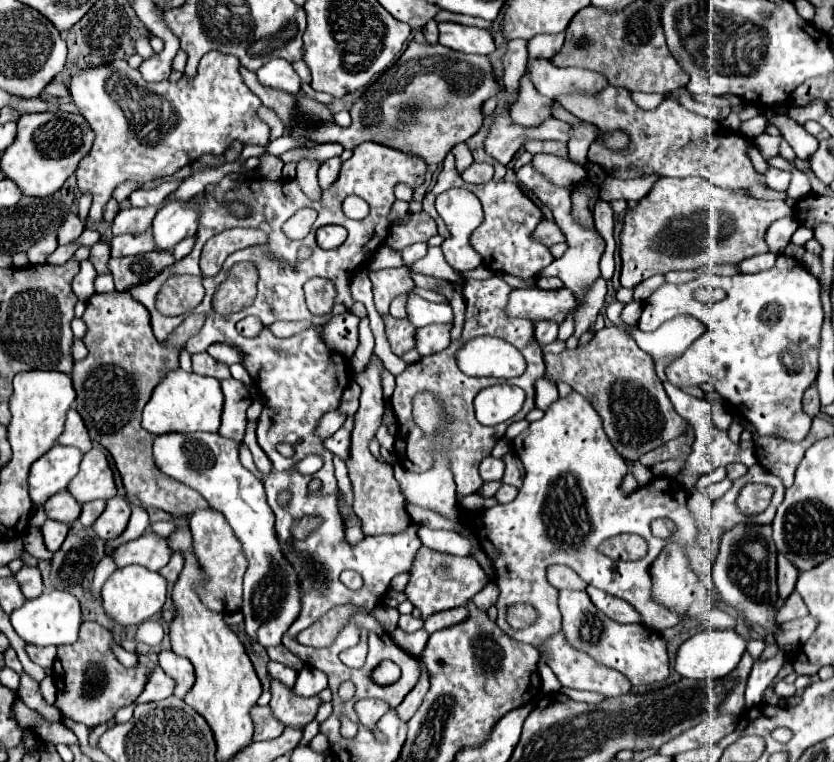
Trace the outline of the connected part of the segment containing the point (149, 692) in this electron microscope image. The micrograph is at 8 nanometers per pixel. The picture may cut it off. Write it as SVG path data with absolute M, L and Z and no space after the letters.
M157 665L151 679L147 681L145 685L145 691L139 695L137 703L147 703L147 701L157 701L157 699L165 699L169 695L173 695L173 689L175 689L175 683L171 677L167 677L163 673L163 669Z

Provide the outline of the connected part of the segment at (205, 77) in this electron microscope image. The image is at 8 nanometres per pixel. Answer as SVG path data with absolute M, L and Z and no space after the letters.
M209 51L201 59L199 71L191 81L181 77L179 83L169 83L169 81L149 83L141 77L137 69L129 67L127 59L119 59L119 65L115 65L115 69L109 69L109 65L101 65L79 71L77 75L73 75L69 91L75 105L79 107L79 113L89 121L91 129L95 131L93 149L89 157L85 157L79 163L77 169L79 189L89 191L93 195L93 205L89 211L91 223L101 223L105 205L111 199L113 189L121 181L133 179L145 183L155 177L173 175L181 167L193 163L201 153L209 151L221 155L235 141L241 141L243 145L261 145L261 147L269 145L269 127L257 115L261 101L243 83L239 75L239 59L219 51Z

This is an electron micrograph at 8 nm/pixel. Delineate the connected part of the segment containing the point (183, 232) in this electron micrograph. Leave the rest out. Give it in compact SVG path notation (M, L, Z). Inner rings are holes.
M169 203L153 217L153 241L157 251L173 251L173 247L187 237L195 235L197 209L183 207L181 203Z

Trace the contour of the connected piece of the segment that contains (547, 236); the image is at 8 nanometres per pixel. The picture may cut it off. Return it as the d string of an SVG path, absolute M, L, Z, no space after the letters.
M543 219L543 221L539 223L539 227L535 229L533 235L535 235L543 245L547 245L547 247L565 241L565 235L563 235L561 227L557 227L557 223L555 223L553 219Z

